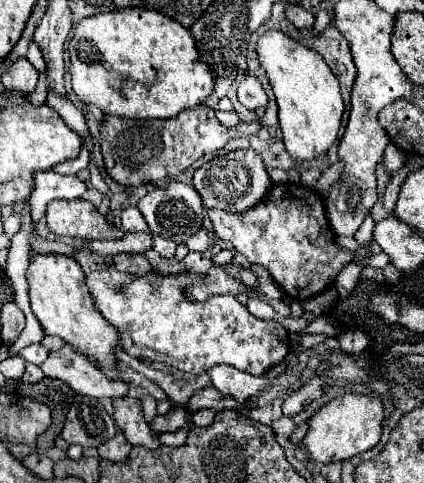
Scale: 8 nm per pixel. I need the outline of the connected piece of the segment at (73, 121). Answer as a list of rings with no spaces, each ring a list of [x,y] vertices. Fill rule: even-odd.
[[[49,93],[47,105],[49,105],[51,109],[55,109],[55,111],[61,115],[61,119],[65,121],[65,125],[69,125],[69,129],[73,129],[75,133],[79,133],[81,143],[87,145],[87,141],[89,141],[89,129],[87,129],[87,125],[85,125],[83,113],[81,113],[71,101],[61,99],[61,97],[57,97],[55,93]]]

